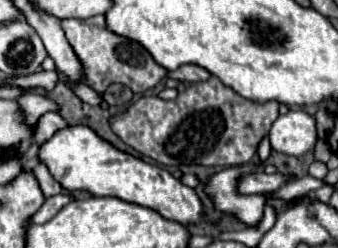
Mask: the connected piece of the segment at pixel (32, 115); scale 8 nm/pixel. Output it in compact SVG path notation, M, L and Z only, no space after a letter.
M24 94L24 96L18 98L18 102L20 102L20 106L22 106L24 114L26 114L26 122L28 122L32 128L36 126L38 118L40 118L44 112L50 112L50 110L56 112L56 110L58 110L58 106L56 106L50 98L46 98L46 96Z

